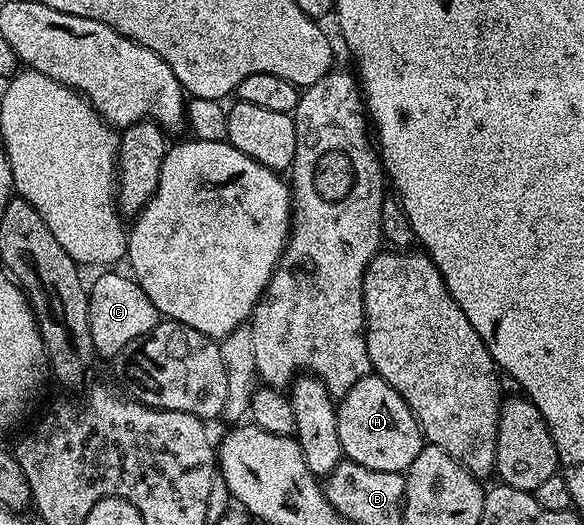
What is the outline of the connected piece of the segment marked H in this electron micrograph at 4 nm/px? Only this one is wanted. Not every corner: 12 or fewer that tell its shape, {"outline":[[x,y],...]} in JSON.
{"outline":[[357,379],[335,414],[344,458],[403,473],[425,444],[405,399]]}

